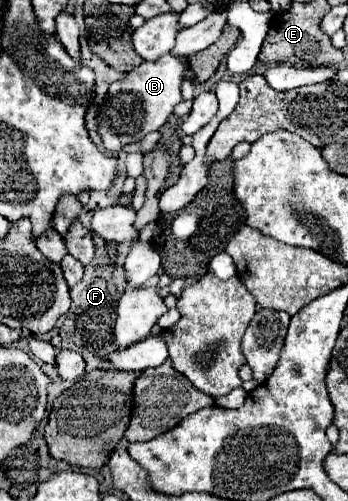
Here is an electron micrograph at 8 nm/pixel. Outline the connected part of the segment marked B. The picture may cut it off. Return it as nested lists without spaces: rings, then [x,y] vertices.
[[[164,54],[154,62],[142,62],[138,68],[124,74],[122,80],[110,84],[110,116],[100,114],[96,118],[98,134],[110,154],[120,152],[126,144],[140,142],[146,134],[160,130],[168,122],[174,106],[182,102],[180,84],[184,80],[186,68],[188,60]]]

